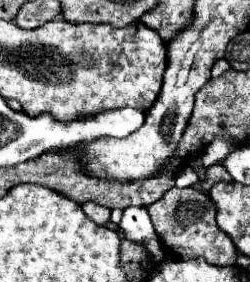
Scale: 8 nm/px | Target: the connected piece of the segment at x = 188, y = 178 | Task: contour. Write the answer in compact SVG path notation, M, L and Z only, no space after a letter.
M191 166L184 167L180 175L176 175L176 187L190 187L199 181L199 176Z

